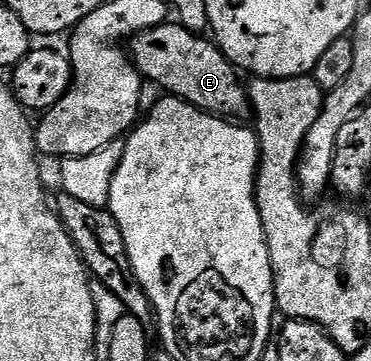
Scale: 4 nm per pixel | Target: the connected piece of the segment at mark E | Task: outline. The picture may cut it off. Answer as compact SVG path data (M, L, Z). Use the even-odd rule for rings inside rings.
M178 24L155 26L152 30L144 30L130 43L129 57L134 62L135 69L146 81L157 83L160 91L182 98L189 105L196 106L198 110L218 114L228 120L243 120L246 119L243 118L246 114L252 113L253 103L249 97L248 87L239 83L240 71L223 55L222 49L210 37L195 34Z

